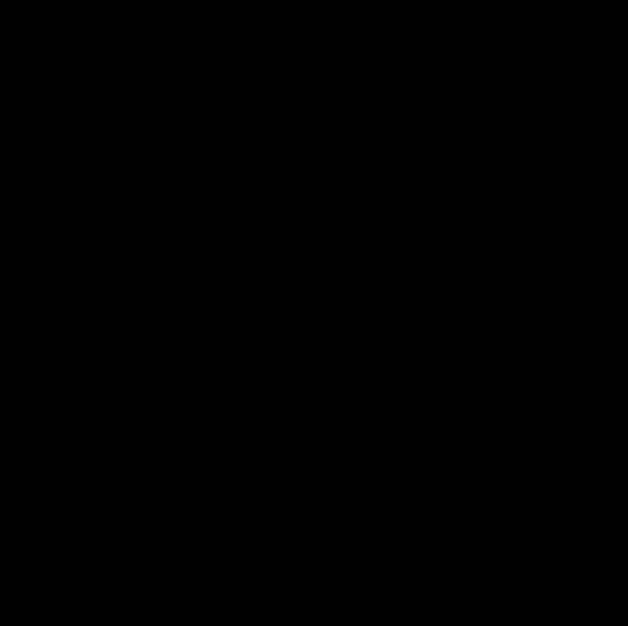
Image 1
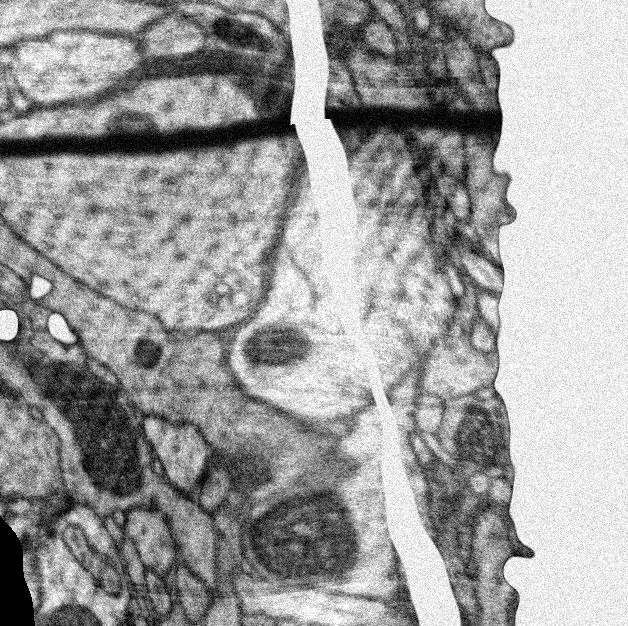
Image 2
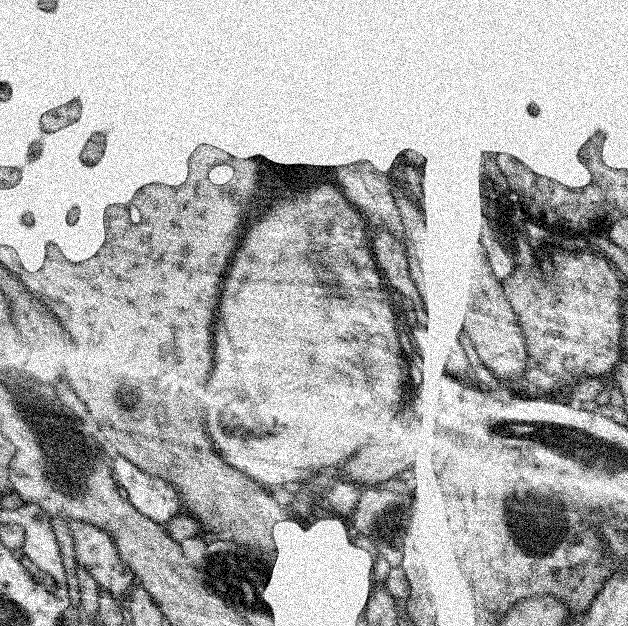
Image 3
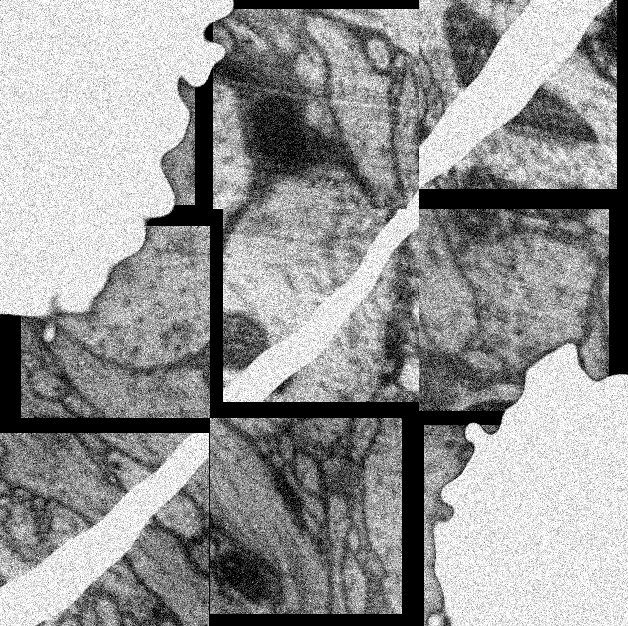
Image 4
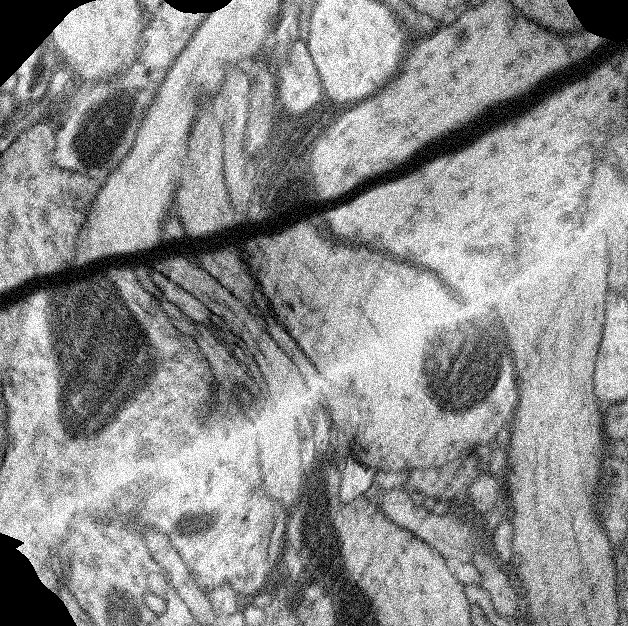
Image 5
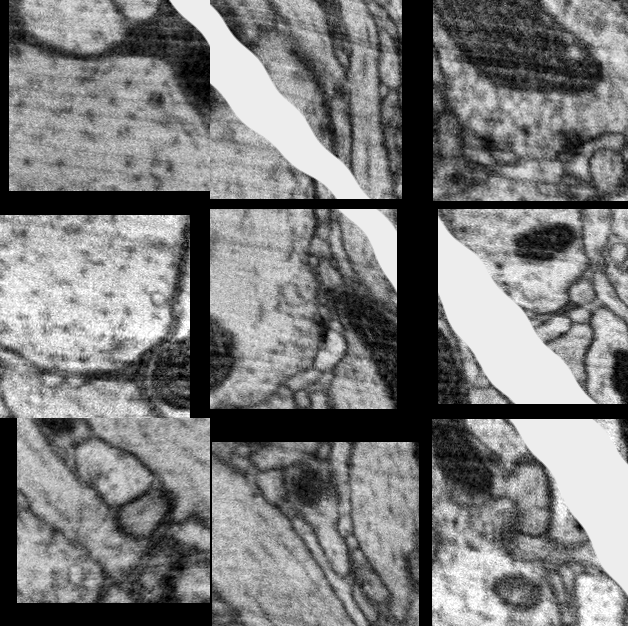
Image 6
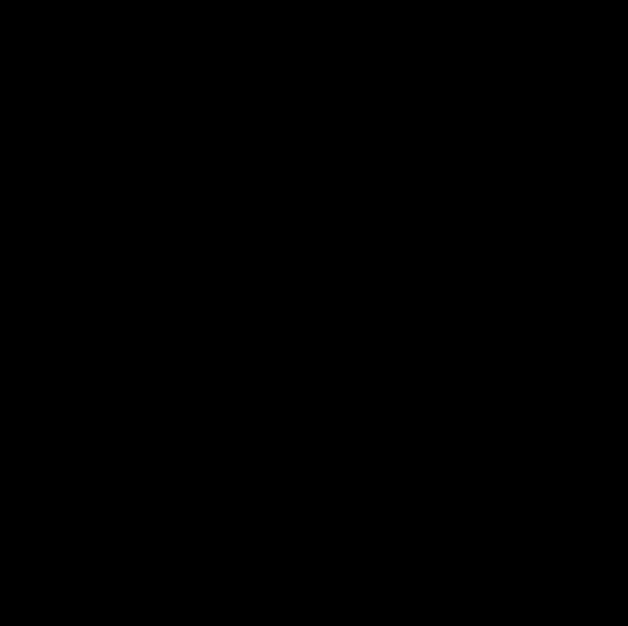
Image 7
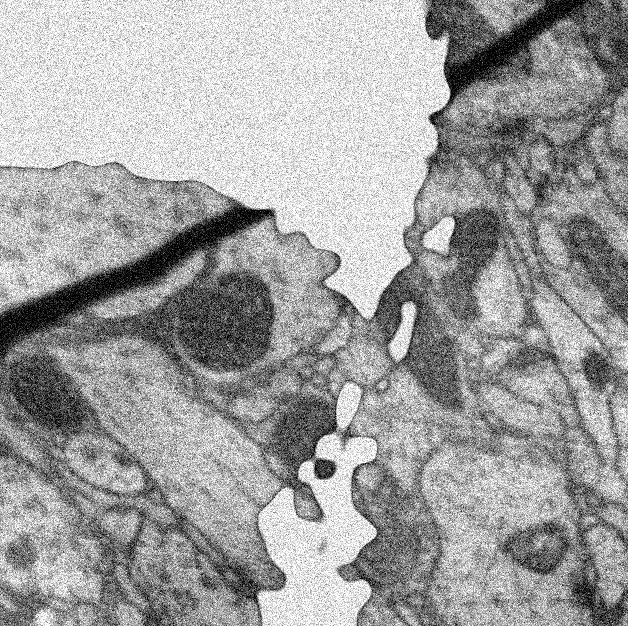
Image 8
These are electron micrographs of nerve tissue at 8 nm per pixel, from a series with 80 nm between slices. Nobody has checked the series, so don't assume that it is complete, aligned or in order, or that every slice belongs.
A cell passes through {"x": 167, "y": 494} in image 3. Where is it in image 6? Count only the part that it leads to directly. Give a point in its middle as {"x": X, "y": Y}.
{"x": 117, "y": 473}

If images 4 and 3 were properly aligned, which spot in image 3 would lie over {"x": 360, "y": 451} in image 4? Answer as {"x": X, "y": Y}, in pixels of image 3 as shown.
{"x": 409, "y": 480}

